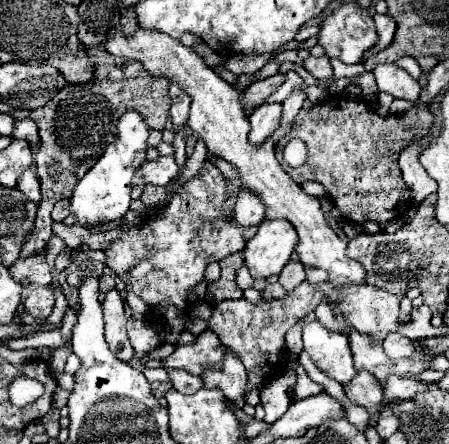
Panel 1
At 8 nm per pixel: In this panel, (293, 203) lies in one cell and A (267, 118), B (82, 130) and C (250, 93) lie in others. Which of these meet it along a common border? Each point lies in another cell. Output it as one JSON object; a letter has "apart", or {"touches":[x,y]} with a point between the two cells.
{"A":{"touches":[249,132]},"B":{"touches":[142,64]},"C":{"touches":[241,102]}}

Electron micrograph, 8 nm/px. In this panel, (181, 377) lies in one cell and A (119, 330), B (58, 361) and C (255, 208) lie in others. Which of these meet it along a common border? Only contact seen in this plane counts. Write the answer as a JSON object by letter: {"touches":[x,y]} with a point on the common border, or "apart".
{"A":"apart","B":"apart","C":"apart"}

